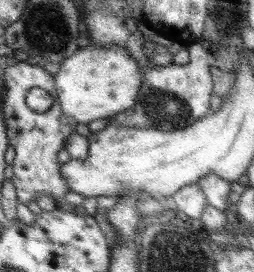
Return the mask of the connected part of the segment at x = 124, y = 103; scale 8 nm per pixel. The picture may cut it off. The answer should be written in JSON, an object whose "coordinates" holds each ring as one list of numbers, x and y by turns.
{"coordinates":[[93,44,79,48,61,63,60,70,54,75,56,104,64,114,82,124,128,110,136,104,144,79,143,68,124,48,100,48]]}

